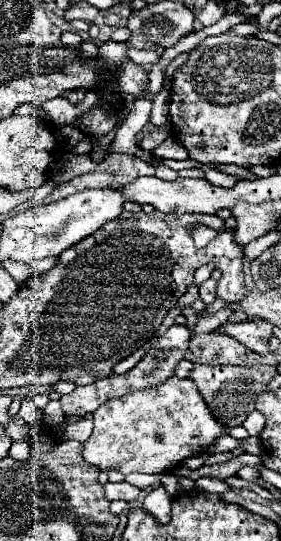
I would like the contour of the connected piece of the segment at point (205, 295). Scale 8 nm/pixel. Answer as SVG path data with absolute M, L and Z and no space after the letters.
M208 279L200 285L200 299L210 305L216 299L216 279Z

